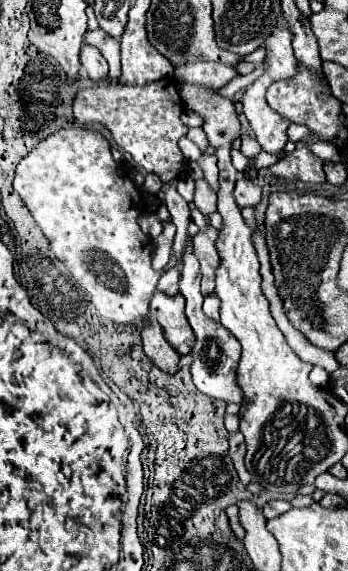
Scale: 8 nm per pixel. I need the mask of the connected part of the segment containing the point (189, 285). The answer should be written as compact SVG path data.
M191 222L189 224L189 240L187 240L187 246L185 246L185 256L183 256L183 268L181 268L181 282L179 282L179 288L181 288L181 294L185 296L187 304L185 304L185 314L187 314L187 320L195 332L195 346L191 350L191 354L195 356L195 362L191 366L191 374L193 374L193 384L195 388L209 396L209 398L215 398L215 400L223 400L223 402L235 402L235 404L243 404L245 396L241 394L241 390L237 388L237 360L241 358L241 344L237 344L235 336L225 330L219 322L211 320L209 316L205 316L205 312L201 310L201 304L203 304L203 294L201 294L201 288L199 288L199 282L201 282L201 272L199 272L199 260L195 258L193 254L193 246L191 246L191 240L193 236L199 232L199 228Z

